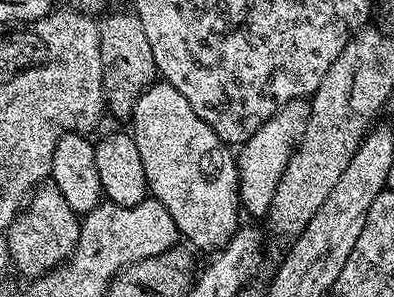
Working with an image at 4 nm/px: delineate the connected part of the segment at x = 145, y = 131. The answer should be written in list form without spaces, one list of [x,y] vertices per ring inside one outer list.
[[[165,81],[155,82],[135,104],[130,118],[131,134],[141,155],[146,173],[149,194],[166,207],[167,217],[174,219],[176,232],[185,237],[193,250],[219,251],[236,236],[241,228],[242,206],[240,204],[239,166],[233,150],[218,139],[208,124],[203,123],[186,97]]]

